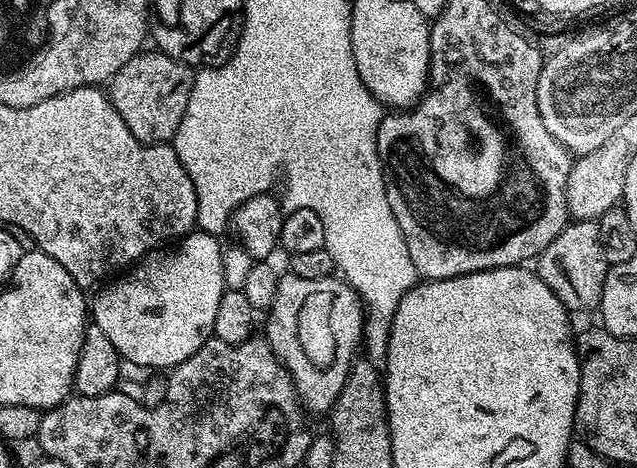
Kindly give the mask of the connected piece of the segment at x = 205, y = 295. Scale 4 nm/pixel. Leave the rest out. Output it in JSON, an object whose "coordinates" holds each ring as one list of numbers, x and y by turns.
{"coordinates":[[191,231,173,247,147,253,129,272,122,275,127,277,119,276,114,279,119,281,111,280,105,286,107,289,95,301,93,298,92,324,100,327,104,335,108,335,112,347,116,347,123,362,131,361,134,365,143,365,150,369,146,371,169,371,196,355,196,351,200,351,200,347,211,340,216,310,220,308,220,299,227,290,222,262,224,245,218,241,221,240,215,234]]}

